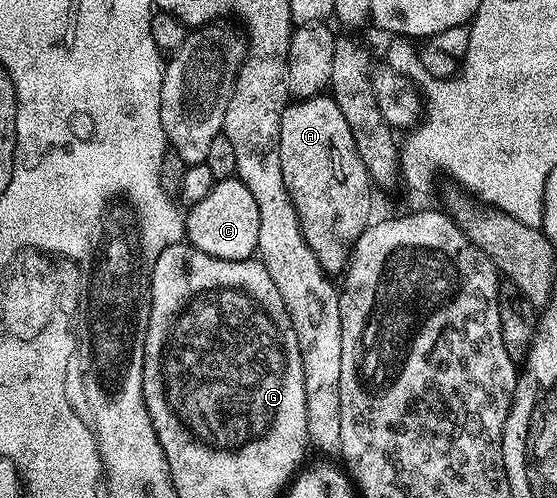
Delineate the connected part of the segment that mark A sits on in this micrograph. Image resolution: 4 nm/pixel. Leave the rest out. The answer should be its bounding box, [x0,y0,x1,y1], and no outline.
[280,94,372,276]

